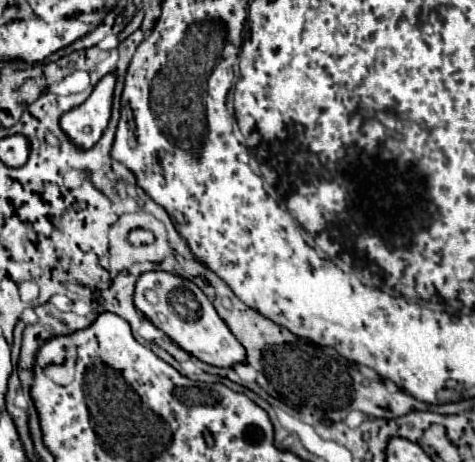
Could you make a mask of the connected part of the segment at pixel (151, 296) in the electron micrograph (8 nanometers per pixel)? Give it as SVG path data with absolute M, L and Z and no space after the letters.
M165 271L143 273L135 285L135 307L181 349L215 367L233 367L245 361L245 349L235 339L231 329L213 309L203 291L189 279Z

